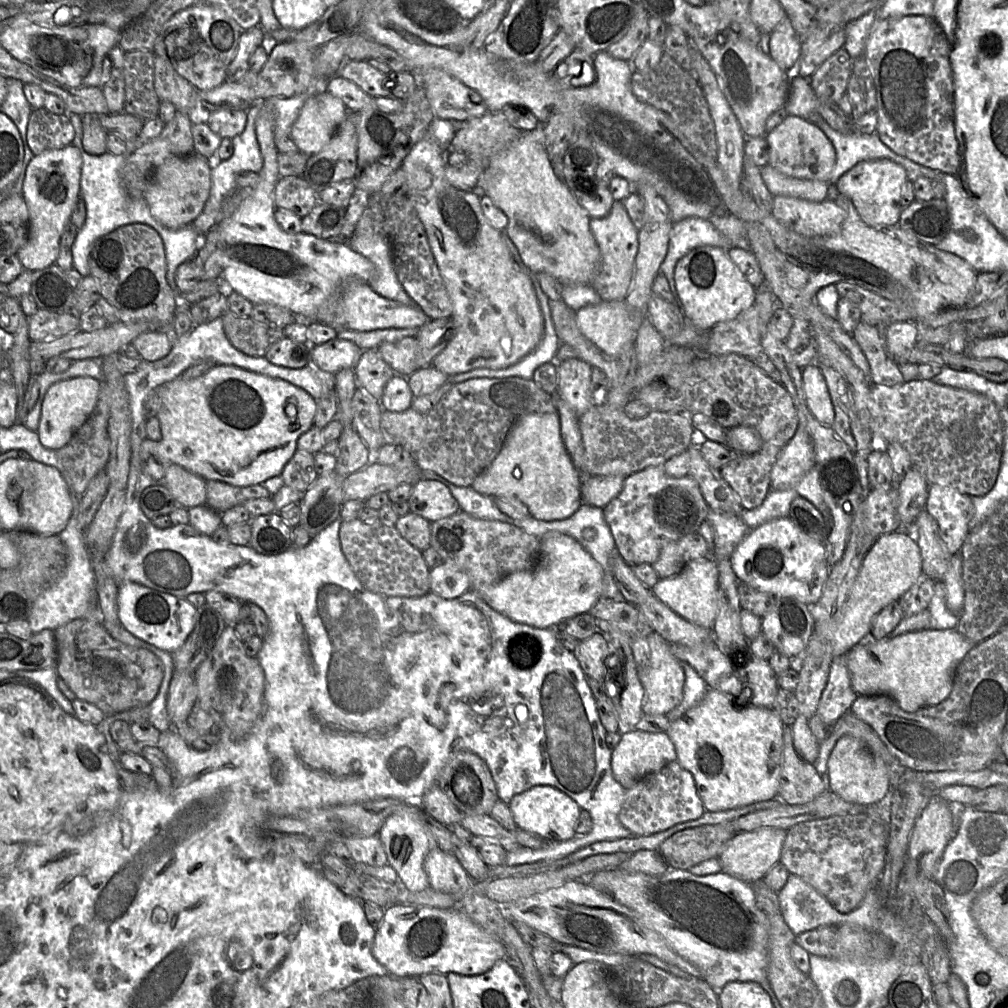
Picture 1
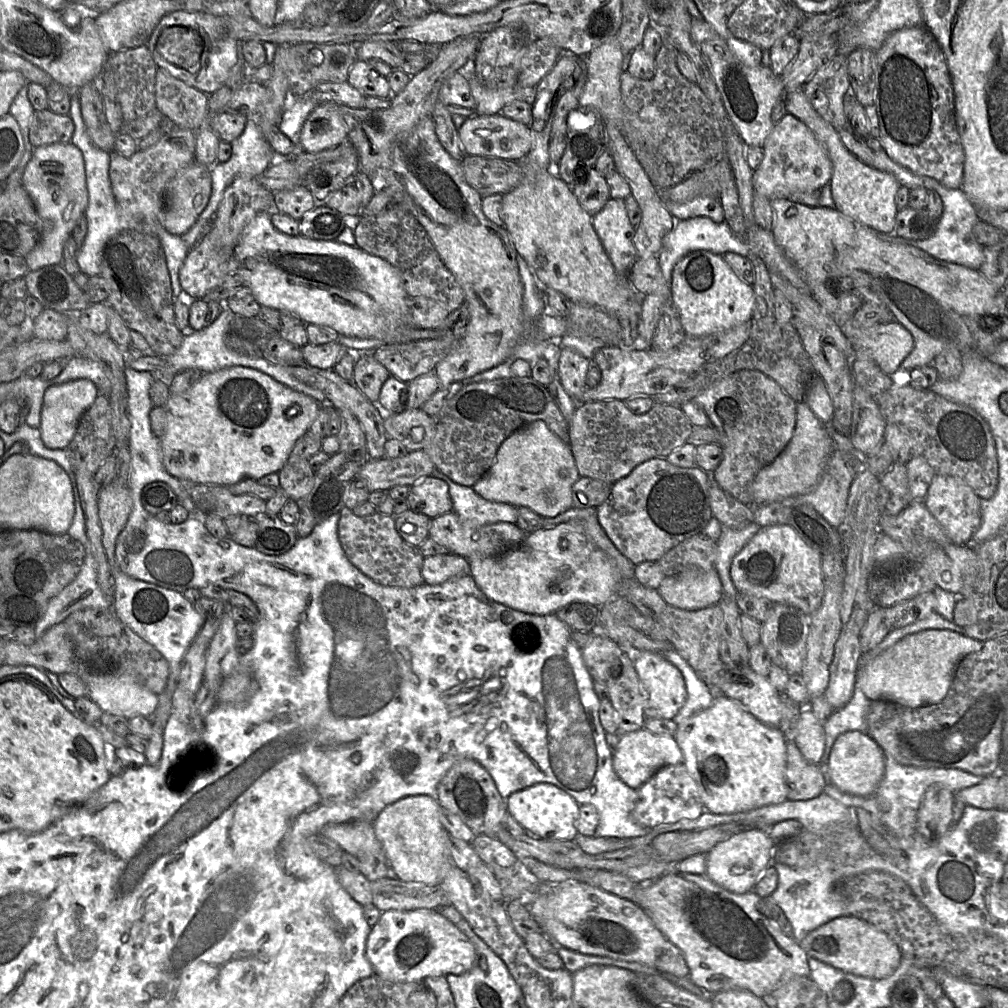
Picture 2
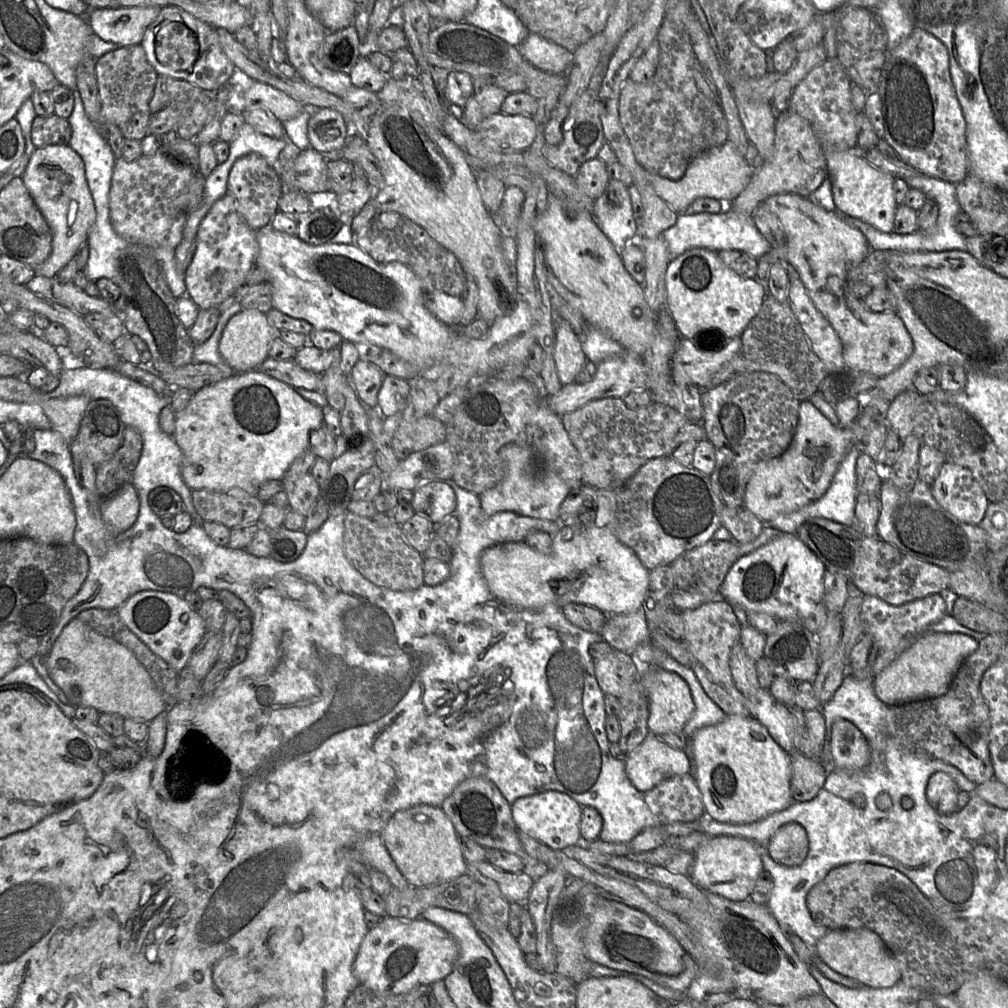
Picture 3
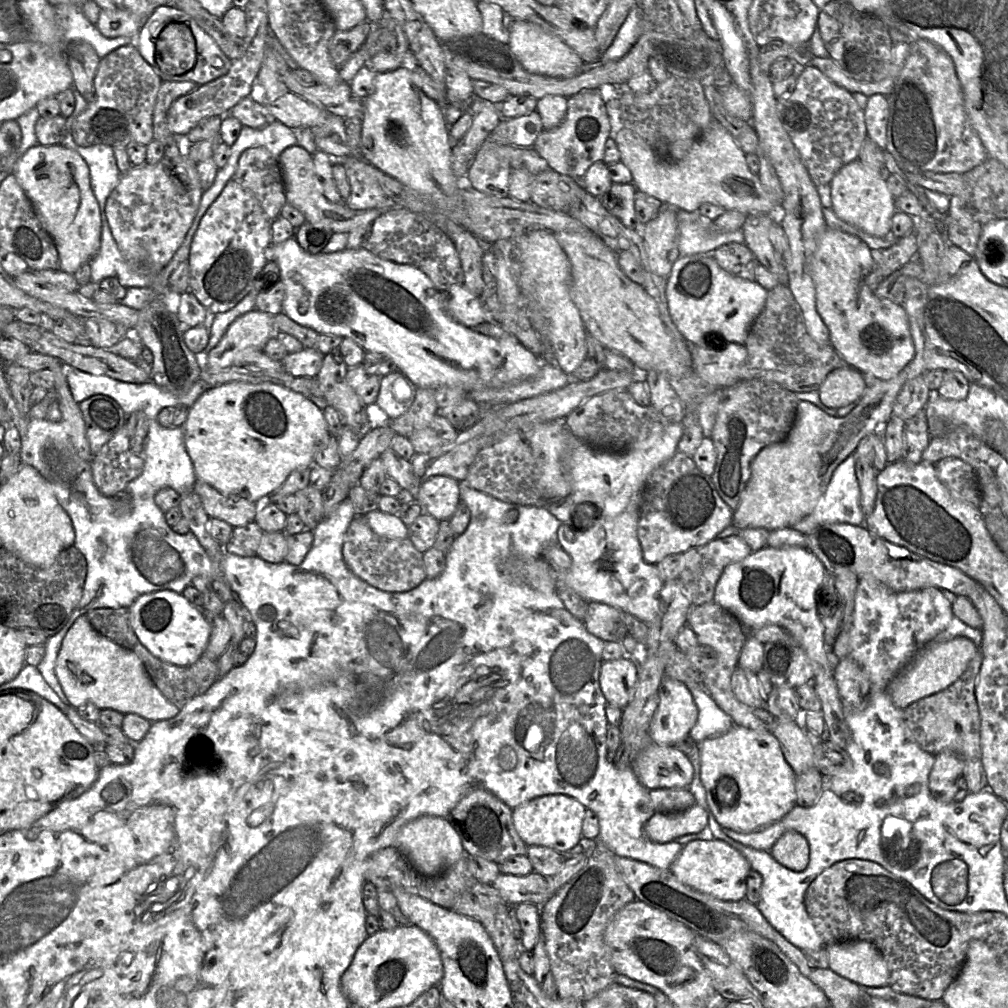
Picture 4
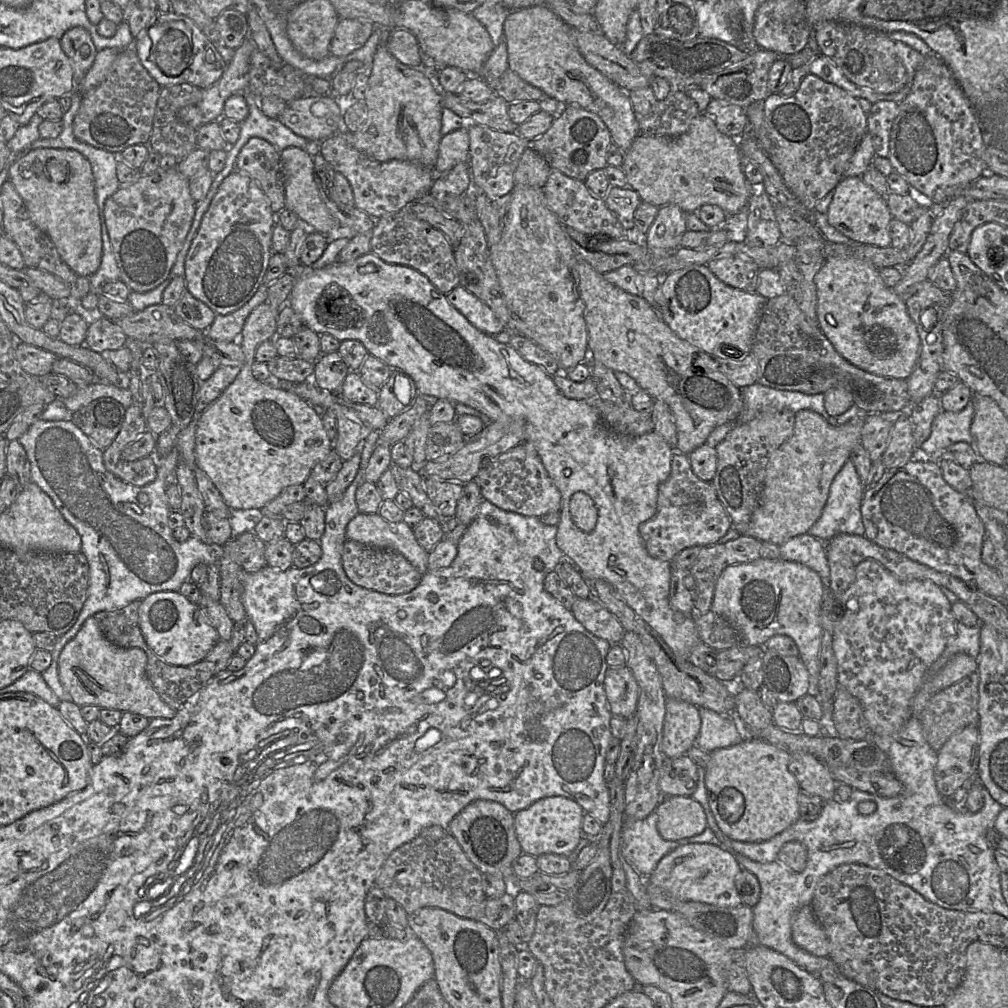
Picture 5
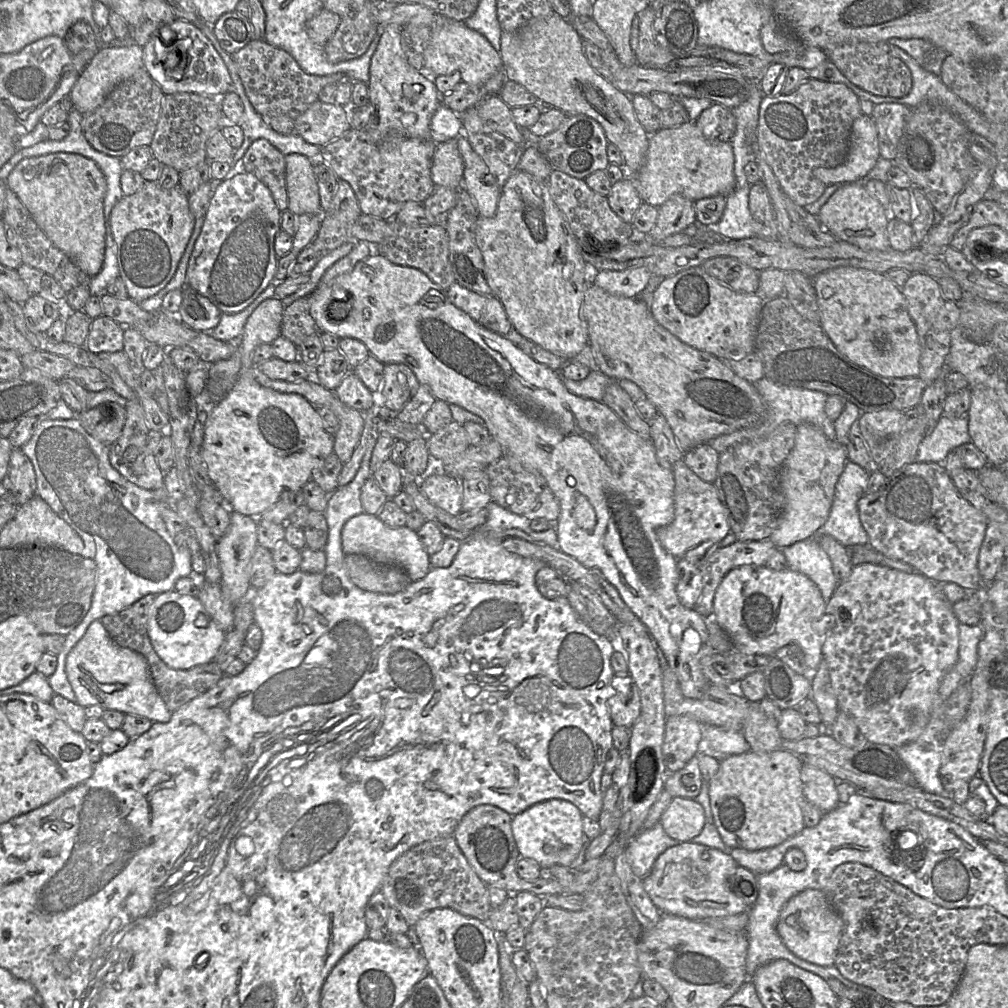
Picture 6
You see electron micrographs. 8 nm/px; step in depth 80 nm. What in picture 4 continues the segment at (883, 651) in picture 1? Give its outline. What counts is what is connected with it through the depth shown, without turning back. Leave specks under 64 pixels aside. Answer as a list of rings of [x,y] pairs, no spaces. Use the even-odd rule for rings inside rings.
[[[956,637],[937,645],[926,645],[913,661],[889,683],[886,693],[898,709],[905,710],[913,703],[945,690],[966,670],[979,648],[966,637]]]

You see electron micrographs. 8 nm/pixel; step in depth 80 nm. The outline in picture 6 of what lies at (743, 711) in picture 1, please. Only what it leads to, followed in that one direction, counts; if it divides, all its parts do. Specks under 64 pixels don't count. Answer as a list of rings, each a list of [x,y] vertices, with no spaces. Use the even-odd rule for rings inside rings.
[[[779,749],[732,755],[720,762],[720,768],[710,781],[709,795],[714,823],[724,843],[731,848],[750,851],[777,846],[801,832],[804,823],[803,806],[806,798],[801,780],[804,763],[792,752]]]

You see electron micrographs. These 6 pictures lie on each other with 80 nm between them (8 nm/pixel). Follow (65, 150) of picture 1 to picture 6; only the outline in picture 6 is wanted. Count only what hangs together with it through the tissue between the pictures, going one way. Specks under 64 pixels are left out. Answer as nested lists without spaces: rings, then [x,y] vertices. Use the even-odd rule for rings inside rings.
[[[66,152],[25,158],[10,172],[6,184],[39,228],[76,266],[90,277],[100,272],[105,256],[103,204],[107,184],[93,160]]]

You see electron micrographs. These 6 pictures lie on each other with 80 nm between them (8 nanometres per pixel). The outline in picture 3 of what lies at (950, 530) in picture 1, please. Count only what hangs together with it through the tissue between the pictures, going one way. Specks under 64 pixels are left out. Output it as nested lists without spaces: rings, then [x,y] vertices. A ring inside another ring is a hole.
[[[945,462],[932,484],[937,503],[961,522],[979,525],[988,499],[972,473],[959,465]]]

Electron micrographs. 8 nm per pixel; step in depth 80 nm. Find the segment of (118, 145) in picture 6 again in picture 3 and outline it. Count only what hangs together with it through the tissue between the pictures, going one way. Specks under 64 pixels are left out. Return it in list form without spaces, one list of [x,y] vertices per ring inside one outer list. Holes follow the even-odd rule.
[[[140,45],[118,47],[97,59],[95,67],[101,110],[94,123],[100,135],[107,141],[107,125],[117,125],[124,138],[141,141],[148,134],[151,117],[150,102],[154,94],[157,72],[149,63]]]

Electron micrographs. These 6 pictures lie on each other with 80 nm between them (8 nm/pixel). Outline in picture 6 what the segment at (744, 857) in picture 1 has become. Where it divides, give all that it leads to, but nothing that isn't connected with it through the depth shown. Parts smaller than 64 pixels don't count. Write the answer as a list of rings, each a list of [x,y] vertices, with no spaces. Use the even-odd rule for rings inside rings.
[[[693,842],[668,848],[655,861],[651,872],[643,878],[643,886],[662,913],[703,920],[747,912],[749,906],[730,888],[730,878],[739,865],[730,854]]]

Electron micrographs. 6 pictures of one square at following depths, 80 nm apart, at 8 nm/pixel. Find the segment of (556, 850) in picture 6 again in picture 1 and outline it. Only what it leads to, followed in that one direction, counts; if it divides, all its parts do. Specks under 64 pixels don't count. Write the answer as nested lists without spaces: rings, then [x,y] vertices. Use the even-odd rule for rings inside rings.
[[[535,785],[514,795],[507,805],[518,828],[547,841],[564,841],[576,834],[575,824],[581,808],[568,795],[553,786]]]

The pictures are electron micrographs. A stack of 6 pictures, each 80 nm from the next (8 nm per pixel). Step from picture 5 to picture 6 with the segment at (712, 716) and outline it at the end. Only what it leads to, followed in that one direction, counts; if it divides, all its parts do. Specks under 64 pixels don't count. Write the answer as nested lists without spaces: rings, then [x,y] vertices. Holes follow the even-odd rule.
[[[718,726],[703,727],[702,753],[721,762],[729,756],[749,751],[751,751],[751,747],[743,731],[723,729]]]

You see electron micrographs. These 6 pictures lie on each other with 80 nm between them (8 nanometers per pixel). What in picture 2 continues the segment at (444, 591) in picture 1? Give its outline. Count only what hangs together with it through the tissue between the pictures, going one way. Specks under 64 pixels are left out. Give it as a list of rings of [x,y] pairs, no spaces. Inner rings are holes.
[[[448,553],[424,558],[422,577],[424,584],[440,585],[449,579],[470,574],[469,561],[460,555]]]

